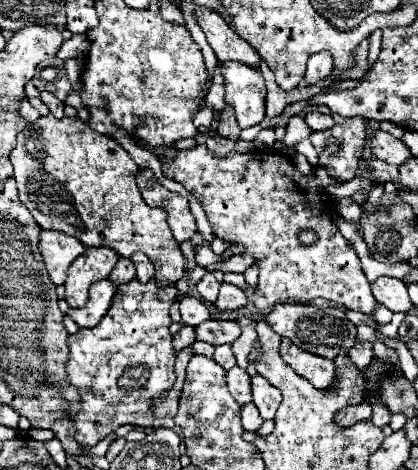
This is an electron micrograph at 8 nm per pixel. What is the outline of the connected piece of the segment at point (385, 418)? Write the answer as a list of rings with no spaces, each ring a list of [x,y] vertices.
[[[372,401],[372,407],[374,407],[374,413],[372,413],[372,423],[376,425],[376,427],[384,427],[384,425],[388,425],[388,421],[390,421],[390,413],[388,413],[388,409],[384,407],[384,405],[380,405],[380,403],[374,403]]]

